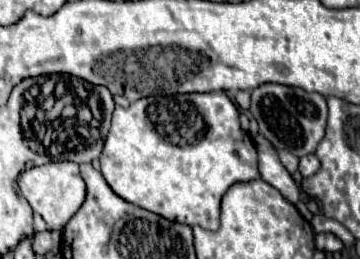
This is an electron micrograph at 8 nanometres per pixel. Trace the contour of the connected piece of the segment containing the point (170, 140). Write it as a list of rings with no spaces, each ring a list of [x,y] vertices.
[[[224,92],[148,96],[132,102],[128,108],[116,106],[100,154],[100,170],[108,186],[120,198],[160,214],[166,220],[186,226],[202,226],[206,230],[216,230],[220,226],[220,198],[232,184],[260,178],[254,140],[240,128],[238,110]]]

